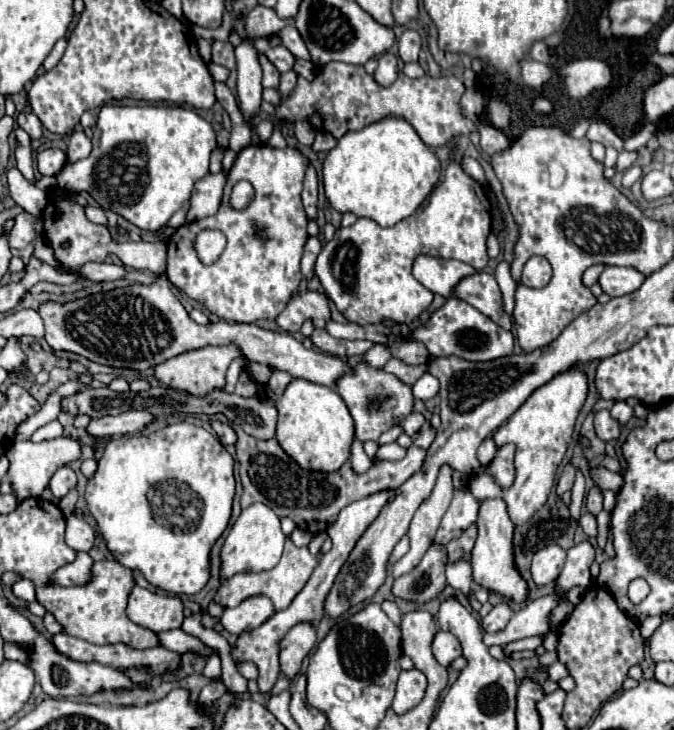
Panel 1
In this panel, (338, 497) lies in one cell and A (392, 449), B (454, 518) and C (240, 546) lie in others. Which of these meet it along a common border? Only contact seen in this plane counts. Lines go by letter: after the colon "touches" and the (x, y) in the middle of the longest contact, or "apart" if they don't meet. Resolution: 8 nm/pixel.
A: touches (395, 460)
B: apart
C: touches (264, 505)

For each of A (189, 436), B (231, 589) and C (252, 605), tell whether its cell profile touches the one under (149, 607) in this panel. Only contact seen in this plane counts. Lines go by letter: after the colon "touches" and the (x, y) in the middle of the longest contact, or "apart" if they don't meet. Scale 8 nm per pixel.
A: touches (167, 593)
B: apart
C: apart

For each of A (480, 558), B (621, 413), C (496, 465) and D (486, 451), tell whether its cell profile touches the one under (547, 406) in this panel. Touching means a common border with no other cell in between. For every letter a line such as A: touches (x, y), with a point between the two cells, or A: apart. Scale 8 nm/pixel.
A: touches (505, 507)
B: apart
C: touches (514, 468)
D: touches (494, 441)

